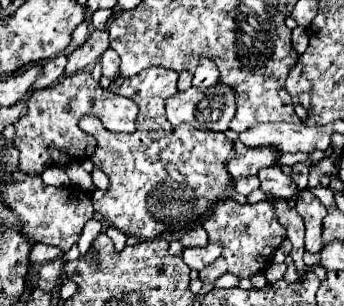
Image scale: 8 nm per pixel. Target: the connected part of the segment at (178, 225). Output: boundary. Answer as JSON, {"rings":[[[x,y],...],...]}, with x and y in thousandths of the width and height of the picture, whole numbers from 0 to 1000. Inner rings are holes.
{"rings":[[[433,219],[404,245],[369,258],[352,252],[317,278],[328,304],[375,317],[392,337],[404,337],[404,389],[392,435],[381,441],[317,435],[294,408],[235,408],[241,428],[282,448],[288,480],[265,513],[265,526],[276,533],[276,546],[299,552],[317,578],[317,618],[305,624],[299,650],[276,657],[276,690],[288,690],[305,709],[305,722],[340,742],[352,761],[392,768],[410,788],[439,788],[468,768],[520,768],[532,755],[561,748],[590,722],[590,703],[631,670],[637,644],[660,644],[660,631],[677,618],[677,585],[654,552],[654,533],[677,500],[677,467],[654,448],[654,435],[578,428],[538,402],[520,415],[497,415],[485,402],[480,330],[515,304],[515,252],[520,245],[509,232],[474,219]]]}

